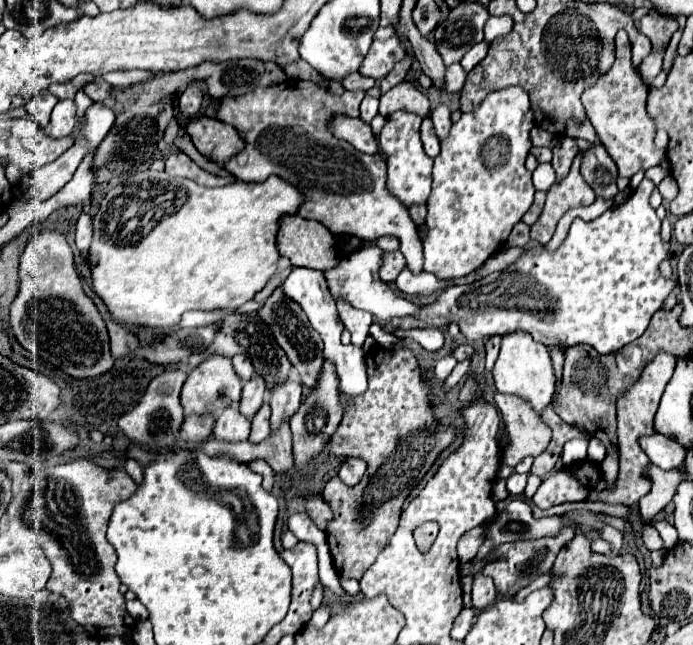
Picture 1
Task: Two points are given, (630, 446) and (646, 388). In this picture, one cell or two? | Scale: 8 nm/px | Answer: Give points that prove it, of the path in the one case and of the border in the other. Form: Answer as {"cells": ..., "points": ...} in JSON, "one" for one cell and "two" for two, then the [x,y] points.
{"cells":"one","points":[[634,433]]}

